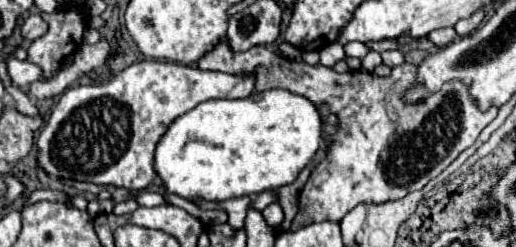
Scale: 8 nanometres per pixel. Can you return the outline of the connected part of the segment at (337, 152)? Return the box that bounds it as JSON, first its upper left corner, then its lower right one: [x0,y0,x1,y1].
[198,40,498,230]

